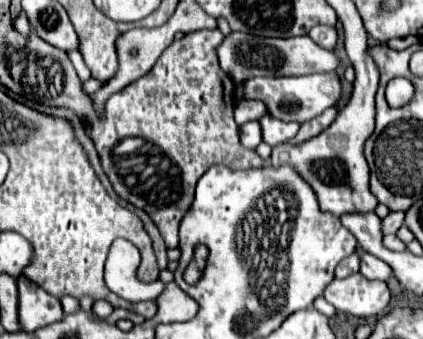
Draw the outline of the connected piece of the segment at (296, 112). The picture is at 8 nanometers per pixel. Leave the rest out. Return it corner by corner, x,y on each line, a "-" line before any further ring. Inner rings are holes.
333,71
303,77
253,77
243,83
243,95
249,99
261,99
269,107
269,113
281,121
305,123
341,99
341,81

